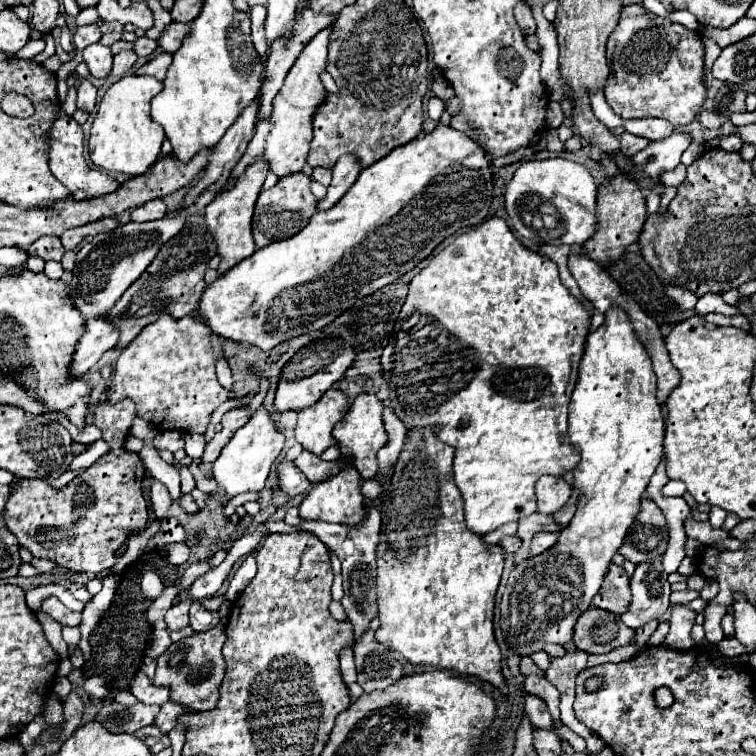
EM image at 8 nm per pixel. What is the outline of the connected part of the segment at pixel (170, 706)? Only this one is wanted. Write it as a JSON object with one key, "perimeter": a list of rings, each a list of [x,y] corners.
{"perimeter":[[[167,701],[167,703],[161,705],[161,711],[159,711],[159,715],[155,717],[153,725],[159,727],[159,731],[161,731],[163,735],[167,735],[167,733],[177,725],[177,717],[179,717],[183,711],[187,711],[187,709],[185,709],[185,707],[179,707],[177,703]]]}

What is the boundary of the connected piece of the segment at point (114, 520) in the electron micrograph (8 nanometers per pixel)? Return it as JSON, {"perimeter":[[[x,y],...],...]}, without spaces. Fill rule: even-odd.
{"perimeter":[[[99,403],[95,405],[93,419],[95,427],[101,429],[103,439],[111,445],[111,453],[103,455],[63,489],[49,487],[47,483],[23,483],[23,487],[11,491],[11,497],[3,507],[3,521],[19,539],[21,547],[31,551],[33,557],[53,559],[57,565],[79,573],[111,569],[129,535],[145,529],[149,521],[147,501],[141,491],[145,467],[137,453],[123,451],[123,443],[135,419],[135,403]]]}

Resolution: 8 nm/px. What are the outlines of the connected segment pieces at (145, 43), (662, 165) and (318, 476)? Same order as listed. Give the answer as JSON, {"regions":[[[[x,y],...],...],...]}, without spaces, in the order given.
{"regions":[[[[139,37],[139,39],[135,41],[135,53],[137,53],[139,57],[151,55],[157,47],[159,47],[159,43],[155,43],[153,39],[147,39],[147,37]]],[[[675,131],[667,139],[653,141],[651,147],[645,147],[643,151],[631,157],[633,171],[629,171],[629,175],[635,175],[645,169],[645,173],[659,179],[661,173],[671,171],[681,163],[681,155],[689,145],[691,145],[691,135],[679,131]]],[[[303,451],[297,459],[295,459],[295,465],[305,473],[305,477],[311,481],[311,483],[321,483],[321,481],[327,481],[329,477],[337,475],[341,471],[341,465],[337,461],[323,461],[321,457],[317,455],[311,455],[309,451]]]]}

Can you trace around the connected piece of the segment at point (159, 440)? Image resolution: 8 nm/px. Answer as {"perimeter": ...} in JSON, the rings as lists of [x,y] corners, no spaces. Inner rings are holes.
{"perimeter":[[[159,431],[153,439],[155,449],[169,449],[169,451],[179,451],[183,449],[185,433],[183,431]]]}

